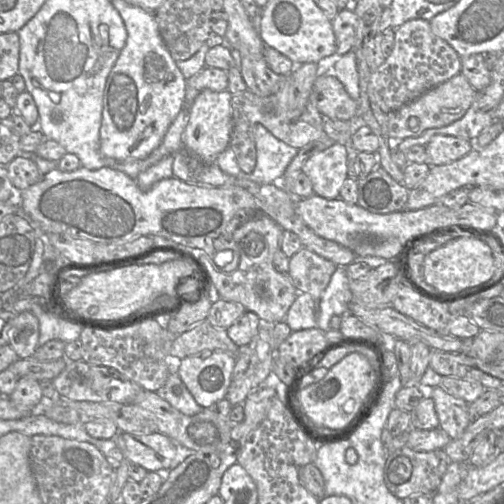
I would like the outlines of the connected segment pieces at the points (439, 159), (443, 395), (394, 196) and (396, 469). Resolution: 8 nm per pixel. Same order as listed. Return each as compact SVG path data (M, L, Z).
M435 135L425 145L428 154L428 163L430 166L450 164L475 148L475 141L467 139Z
M440 386L431 389L431 398L435 403L439 428L451 439L460 437L472 422L469 415L470 403L448 394Z
M378 165L366 177L358 179L357 204L377 214L403 211L409 191Z
M404 446L388 456L384 482L388 490L401 500L413 494L432 495L450 463L444 449L426 452Z

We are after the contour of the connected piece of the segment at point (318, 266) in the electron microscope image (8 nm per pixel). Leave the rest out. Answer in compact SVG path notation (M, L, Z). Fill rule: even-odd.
M302 247L289 259L288 277L298 293L308 293L318 300L337 265Z

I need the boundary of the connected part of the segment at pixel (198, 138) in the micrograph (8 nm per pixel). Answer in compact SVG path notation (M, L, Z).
M202 90L190 107L189 120L182 134L182 145L208 163L216 162L218 155L230 146L232 134L232 94L228 90Z

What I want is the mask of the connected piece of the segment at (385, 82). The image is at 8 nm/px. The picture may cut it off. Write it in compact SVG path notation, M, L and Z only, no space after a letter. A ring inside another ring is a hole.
M413 19L395 29L391 53L371 72L368 95L384 113L390 113L460 72L461 57L456 51L433 33L429 21Z

